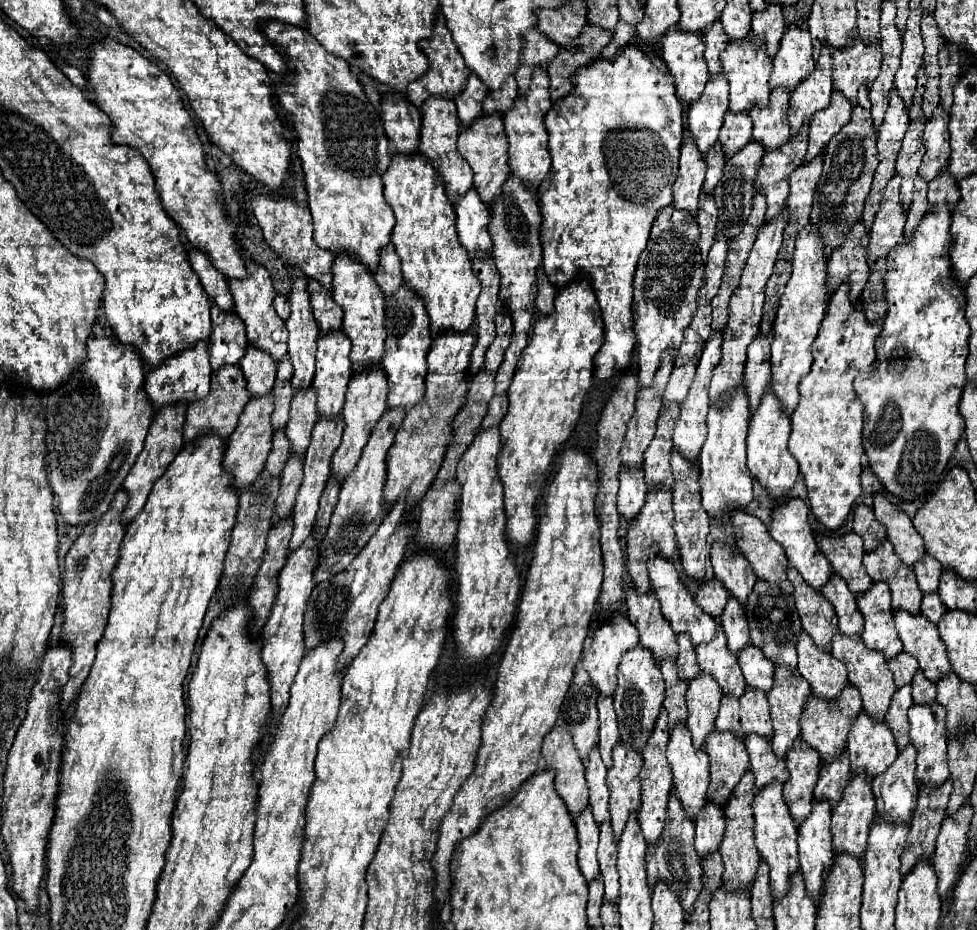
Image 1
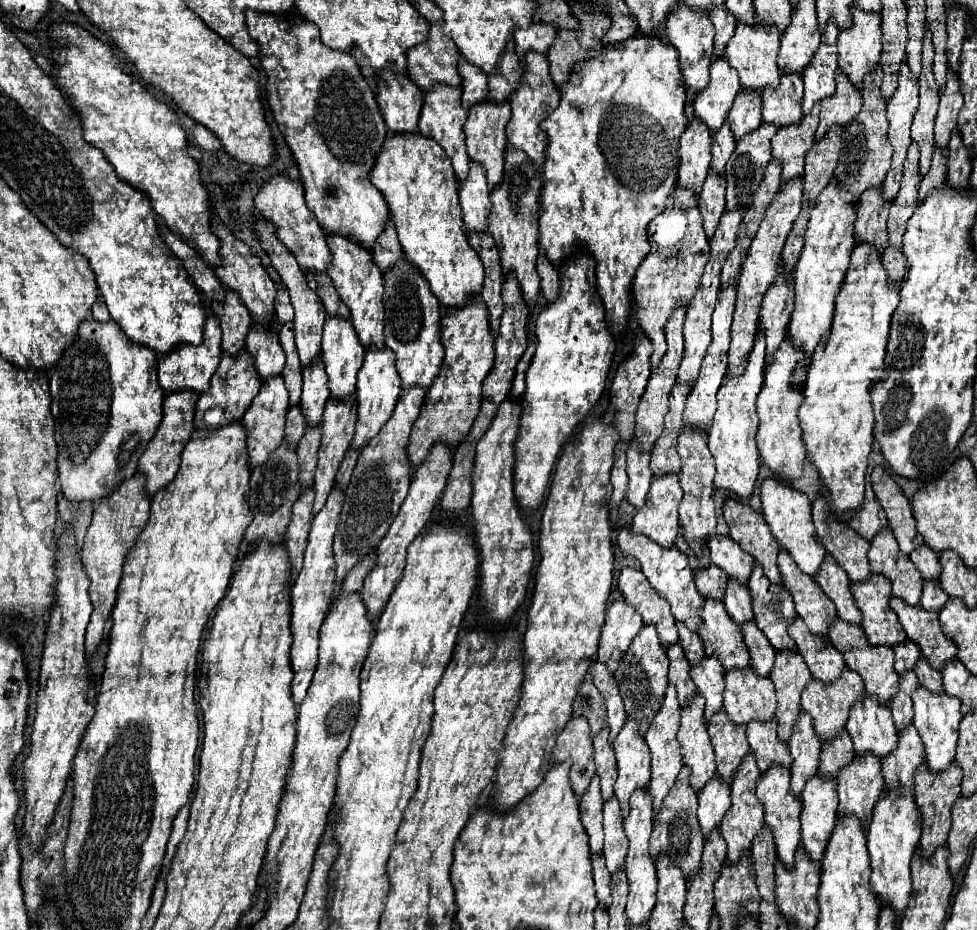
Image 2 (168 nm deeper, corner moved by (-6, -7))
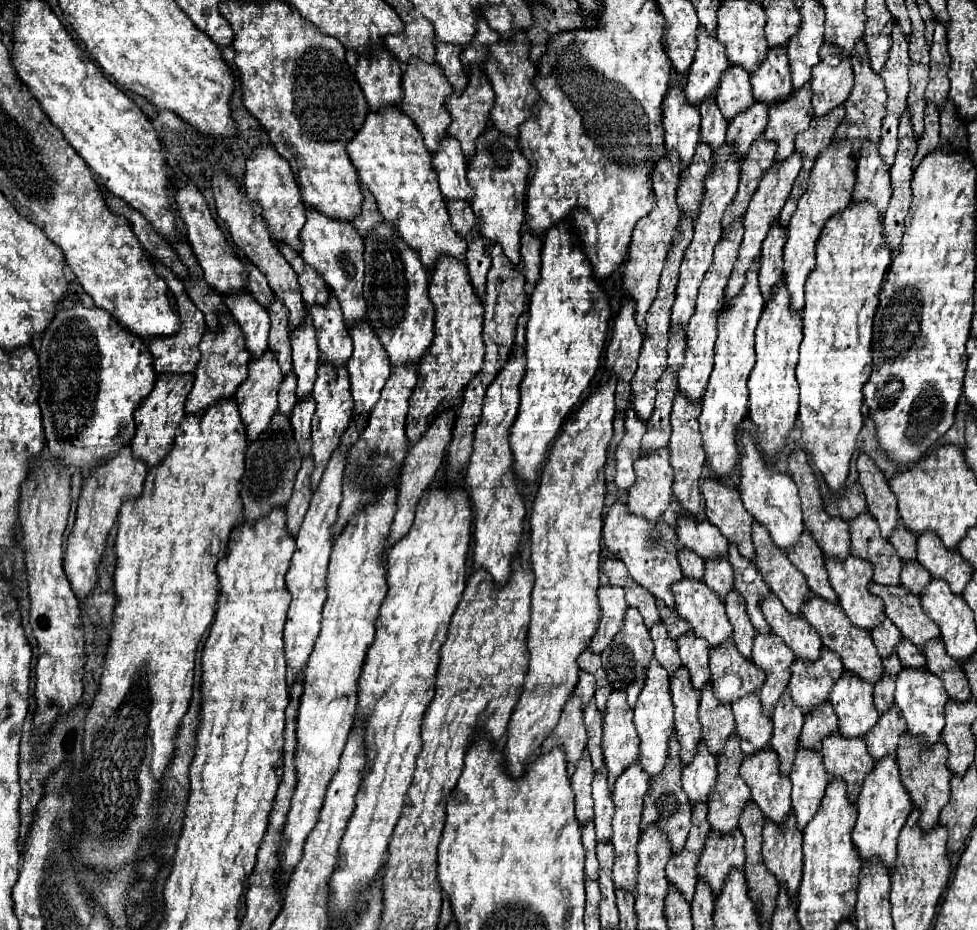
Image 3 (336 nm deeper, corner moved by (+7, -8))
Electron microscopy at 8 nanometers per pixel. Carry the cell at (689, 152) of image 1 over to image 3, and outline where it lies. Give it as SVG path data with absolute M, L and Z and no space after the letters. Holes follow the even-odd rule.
M674 86L668 90L662 104L664 110L664 132L666 132L666 150L676 152L682 168L686 170L692 162L694 150L700 142L700 112L686 102L684 92Z

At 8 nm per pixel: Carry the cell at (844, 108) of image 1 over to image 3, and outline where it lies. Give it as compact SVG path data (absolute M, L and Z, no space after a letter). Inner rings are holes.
M824 44L820 48L820 64L812 70L812 108L814 116L842 106L852 92L852 66L838 48Z

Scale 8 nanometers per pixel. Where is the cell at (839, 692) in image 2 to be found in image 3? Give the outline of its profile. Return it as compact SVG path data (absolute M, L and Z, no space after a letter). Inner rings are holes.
M828 648L822 650L818 662L808 662L796 658L792 664L792 678L790 678L790 696L794 706L802 708L804 714L814 712L822 704L828 702L830 688L840 680L844 674L842 660L836 652Z

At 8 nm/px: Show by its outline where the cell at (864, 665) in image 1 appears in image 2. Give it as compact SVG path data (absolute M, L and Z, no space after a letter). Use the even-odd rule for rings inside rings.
M835 619L829 625L829 633L827 633L829 641L841 651L841 655L845 657L845 663L851 671L857 671L863 677L865 683L865 691L871 695L877 695L877 699L881 703L889 703L889 699L897 693L899 689L899 675L893 669L893 649L891 647L875 647L871 643L867 643L867 637L863 635L863 627L861 625L853 625L847 623L843 619Z

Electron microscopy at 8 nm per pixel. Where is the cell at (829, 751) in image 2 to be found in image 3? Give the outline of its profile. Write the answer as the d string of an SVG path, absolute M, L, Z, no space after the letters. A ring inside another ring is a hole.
M826 702L822 708L814 710L814 714L806 716L800 744L808 750L820 750L822 740L830 734L838 734L838 718L834 716L832 704Z

